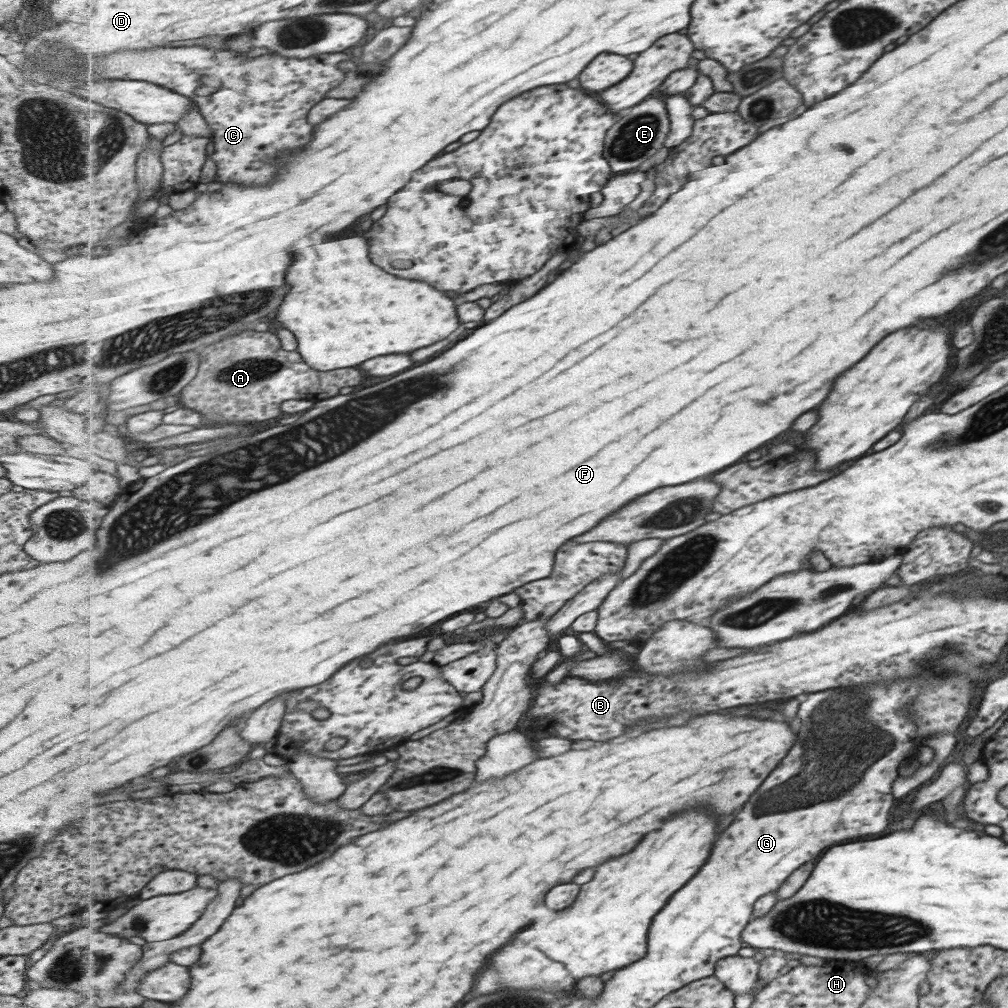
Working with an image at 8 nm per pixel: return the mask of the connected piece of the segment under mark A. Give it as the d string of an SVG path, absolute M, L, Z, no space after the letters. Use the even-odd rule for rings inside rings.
M273 329L265 332L247 330L239 336L231 336L229 340L209 346L197 377L179 394L179 398L181 406L198 412L210 425L237 420L265 422L281 416L281 404L285 400L319 400L315 394L327 392L337 396L341 388L359 386L363 380L365 374L357 368L335 372L313 370L299 352L287 352L282 347L277 331Z

